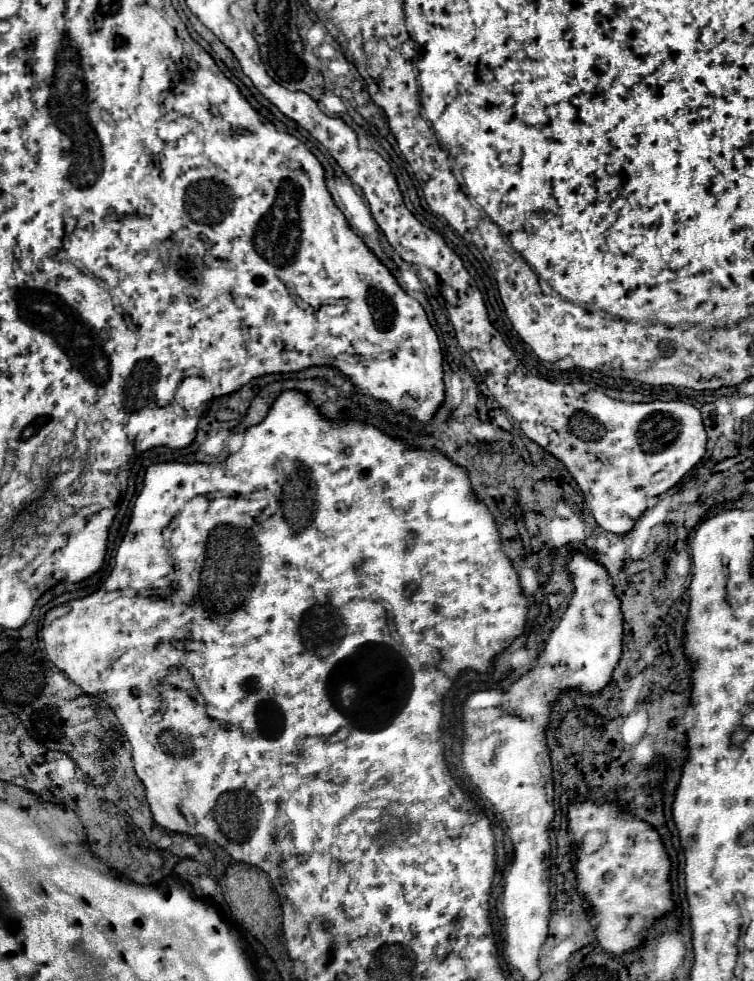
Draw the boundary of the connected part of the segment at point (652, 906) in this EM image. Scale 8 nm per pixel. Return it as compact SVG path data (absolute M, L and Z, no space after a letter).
M584 801L584 803L572 803L568 809L568 831L570 831L570 819L594 819L594 829L584 829L584 831L596 831L596 833L612 833L606 839L606 845L602 845L594 855L580 855L580 863L576 867L578 873L578 887L580 893L586 895L586 899L592 905L592 925L596 931L596 939L598 943L612 955L622 955L624 951L632 951L634 947L638 947L642 943L642 935L644 929L634 929L632 927L632 919L634 917L644 917L646 927L660 917L666 911L672 911L674 903L670 899L670 859L662 847L660 835L644 821L638 819L630 819L630 815L624 815L616 803L604 803L604 805L594 805L592 801Z

